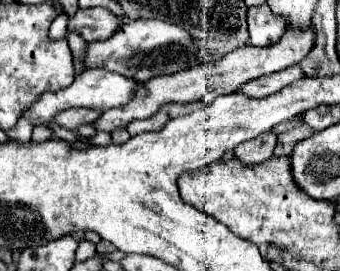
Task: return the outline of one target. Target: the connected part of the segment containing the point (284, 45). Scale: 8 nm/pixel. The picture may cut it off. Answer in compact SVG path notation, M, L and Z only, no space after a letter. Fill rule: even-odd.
M286 30L286 34L280 38L278 44L268 46L268 48L254 48L254 46L244 46L238 48L230 54L226 54L222 60L214 64L204 64L196 66L190 70L182 70L178 74L164 74L162 78L150 78L150 82L140 82L138 90L134 90L132 102L126 102L126 106L118 106L114 110L106 110L96 122L94 128L102 132L114 132L118 128L126 128L132 120L136 118L150 118L156 114L164 104L168 102L194 102L194 100L212 100L216 96L224 94L234 94L238 88L246 84L248 80L290 68L298 64L314 46L314 30Z

